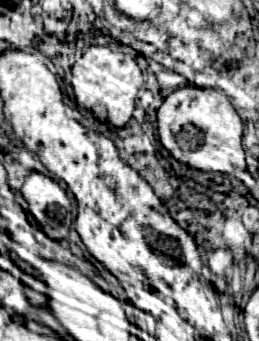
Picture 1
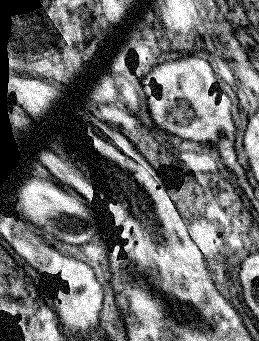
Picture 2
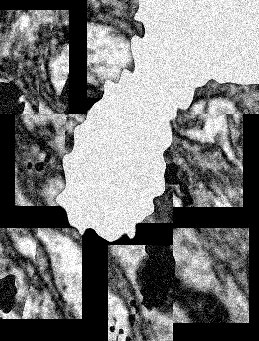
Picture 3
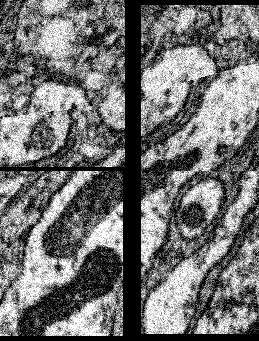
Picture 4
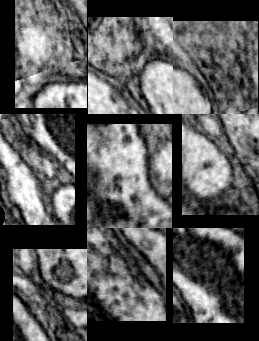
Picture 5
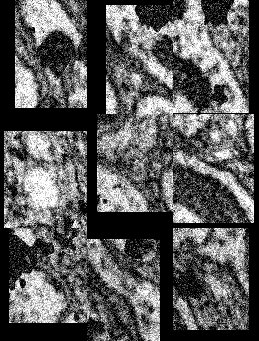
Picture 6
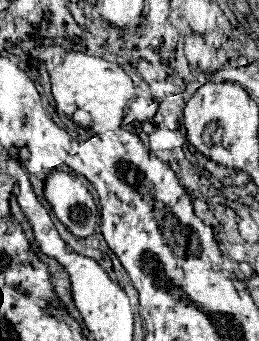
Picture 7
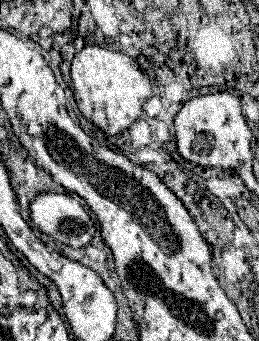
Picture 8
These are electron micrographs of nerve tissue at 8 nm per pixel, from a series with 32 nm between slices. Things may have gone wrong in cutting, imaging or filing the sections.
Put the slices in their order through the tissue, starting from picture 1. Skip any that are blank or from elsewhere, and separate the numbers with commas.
1, 7, 3, 4, 6, 8, 2, 5

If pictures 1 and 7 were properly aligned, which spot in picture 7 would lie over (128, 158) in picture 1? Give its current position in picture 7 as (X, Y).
(154, 153)

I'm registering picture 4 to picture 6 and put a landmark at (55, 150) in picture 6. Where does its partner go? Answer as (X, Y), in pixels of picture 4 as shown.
(39, 1)

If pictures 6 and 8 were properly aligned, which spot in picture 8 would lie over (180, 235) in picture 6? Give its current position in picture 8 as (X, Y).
(196, 126)

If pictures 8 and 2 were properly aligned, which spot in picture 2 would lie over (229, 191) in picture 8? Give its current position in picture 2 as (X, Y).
(205, 168)

